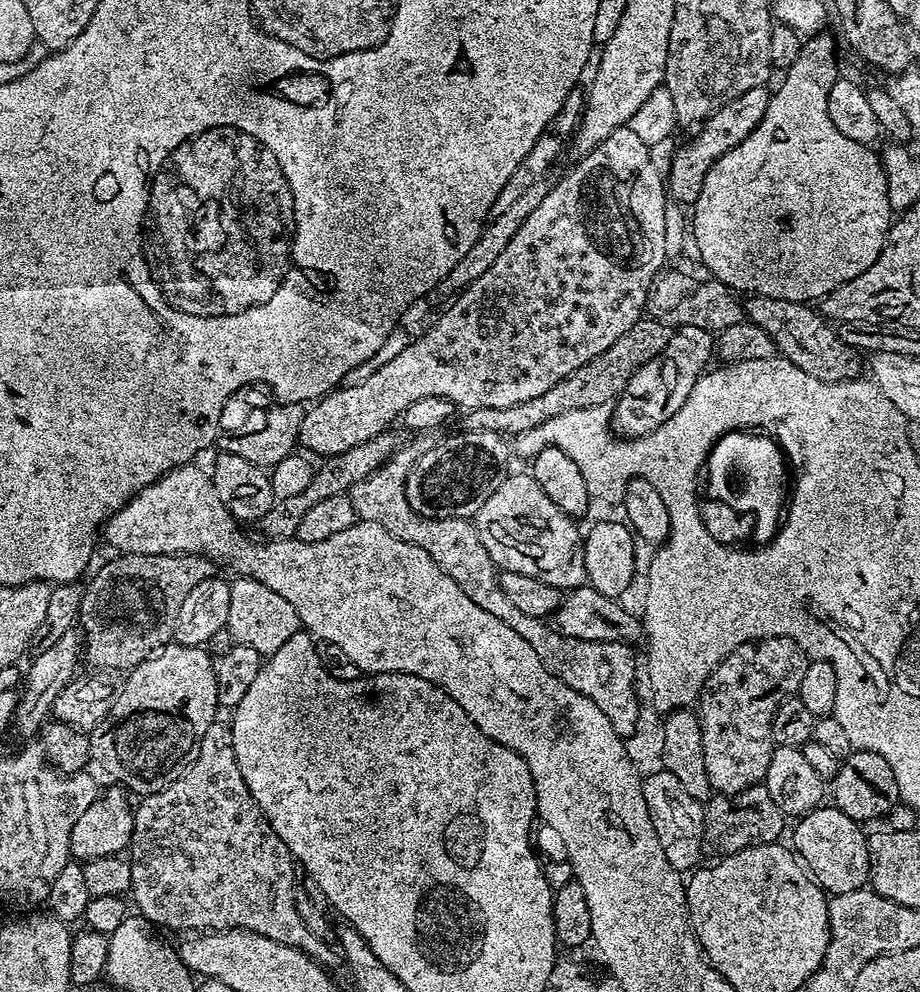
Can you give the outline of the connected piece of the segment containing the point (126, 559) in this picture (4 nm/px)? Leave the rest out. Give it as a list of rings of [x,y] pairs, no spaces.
[[[113,555],[109,564],[104,564],[96,573],[91,573],[92,581],[83,585],[82,606],[78,621],[79,631],[84,637],[83,655],[93,660],[100,670],[131,670],[151,656],[155,656],[168,644],[173,643],[175,624],[186,596],[198,583],[215,577],[217,565],[204,556],[125,556]]]

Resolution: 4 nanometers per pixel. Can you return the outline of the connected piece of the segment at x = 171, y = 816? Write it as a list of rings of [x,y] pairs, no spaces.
[[[214,722],[206,729],[206,734],[202,734],[198,758],[194,758],[192,765],[175,782],[161,792],[151,792],[139,801],[140,805],[135,805],[130,845],[131,903],[134,908],[136,903],[135,911],[160,930],[168,927],[184,932],[180,934],[203,934],[241,928],[262,934],[262,938],[294,946],[325,968],[335,969],[337,949],[329,941],[318,938],[318,934],[310,934],[310,930],[306,930],[306,922],[298,918],[298,910],[294,906],[297,865],[286,842],[282,842],[262,814],[258,802],[254,802],[246,786],[246,778],[242,778],[242,770],[238,770],[231,727],[220,723]]]

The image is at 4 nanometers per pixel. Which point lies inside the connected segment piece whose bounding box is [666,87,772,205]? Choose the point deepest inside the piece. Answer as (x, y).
(733, 123)

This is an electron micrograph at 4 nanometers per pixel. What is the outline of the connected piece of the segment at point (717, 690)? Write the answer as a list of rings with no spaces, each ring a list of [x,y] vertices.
[[[775,636],[765,640],[751,640],[730,655],[706,678],[698,701],[698,715],[702,730],[702,758],[706,758],[706,774],[713,789],[721,796],[733,796],[750,786],[761,783],[770,770],[772,757],[772,723],[778,706],[790,696],[797,695],[806,674],[809,659],[790,638]]]

